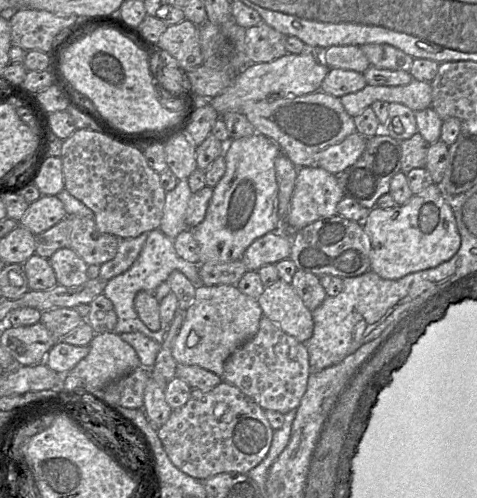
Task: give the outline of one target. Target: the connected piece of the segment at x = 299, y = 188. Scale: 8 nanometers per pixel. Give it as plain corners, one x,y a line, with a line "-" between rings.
316,165
298,168
290,210
284,223
291,231
297,231
320,219
332,217
337,214
337,204
343,197
335,175

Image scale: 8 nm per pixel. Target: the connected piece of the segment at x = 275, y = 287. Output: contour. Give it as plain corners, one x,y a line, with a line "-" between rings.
278,279
257,298
263,316
283,332
306,343
313,333
312,312
304,305
290,283

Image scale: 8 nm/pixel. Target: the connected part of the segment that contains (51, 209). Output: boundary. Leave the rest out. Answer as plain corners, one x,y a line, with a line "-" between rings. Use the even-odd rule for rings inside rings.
41,195
29,203
19,224
38,235
66,217
63,203
56,195

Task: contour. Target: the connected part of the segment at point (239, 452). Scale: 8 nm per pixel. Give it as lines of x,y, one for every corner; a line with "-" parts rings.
221,381
220,384
215,386
209,391
201,391
199,389
192,389
188,401
180,408
173,409
167,422
157,429
157,434
162,442
162,445
170,458
171,462
179,470
185,474
203,481
211,476
220,473
239,473
246,474
249,470
256,467
267,455
273,436
273,429
271,428
268,420
266,419
264,410
256,404
252,399
243,394
237,387
227,382

